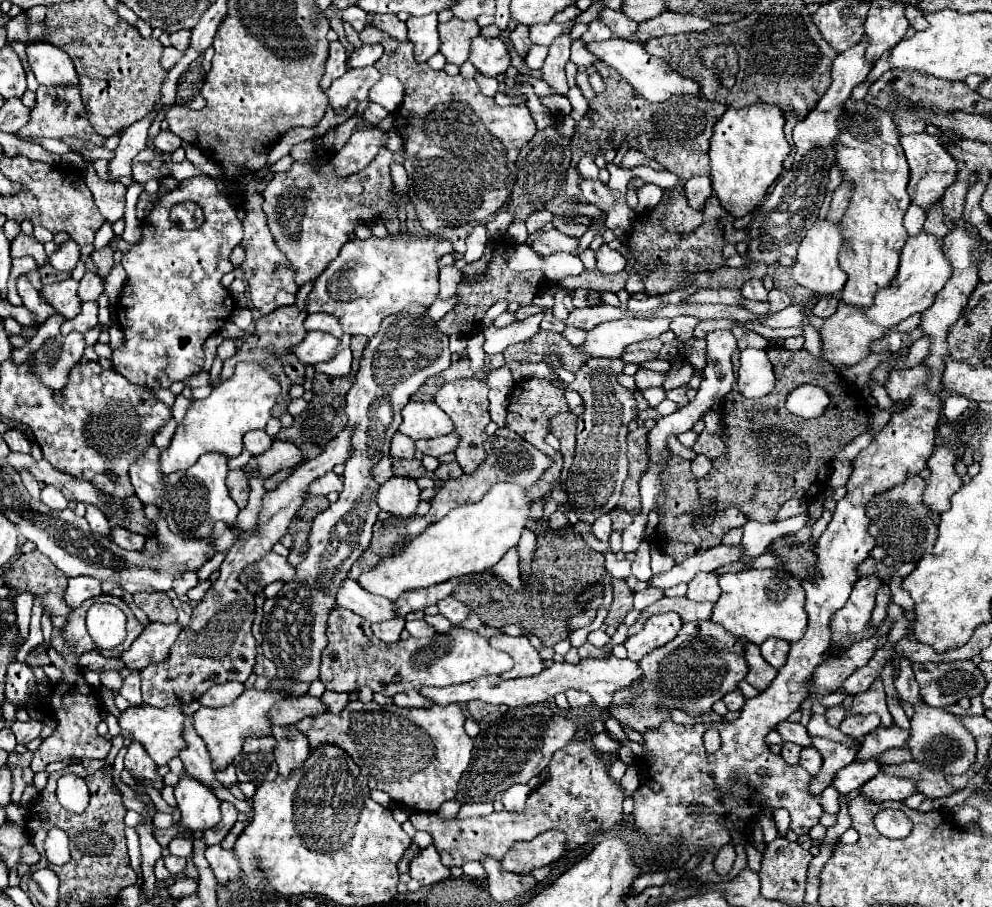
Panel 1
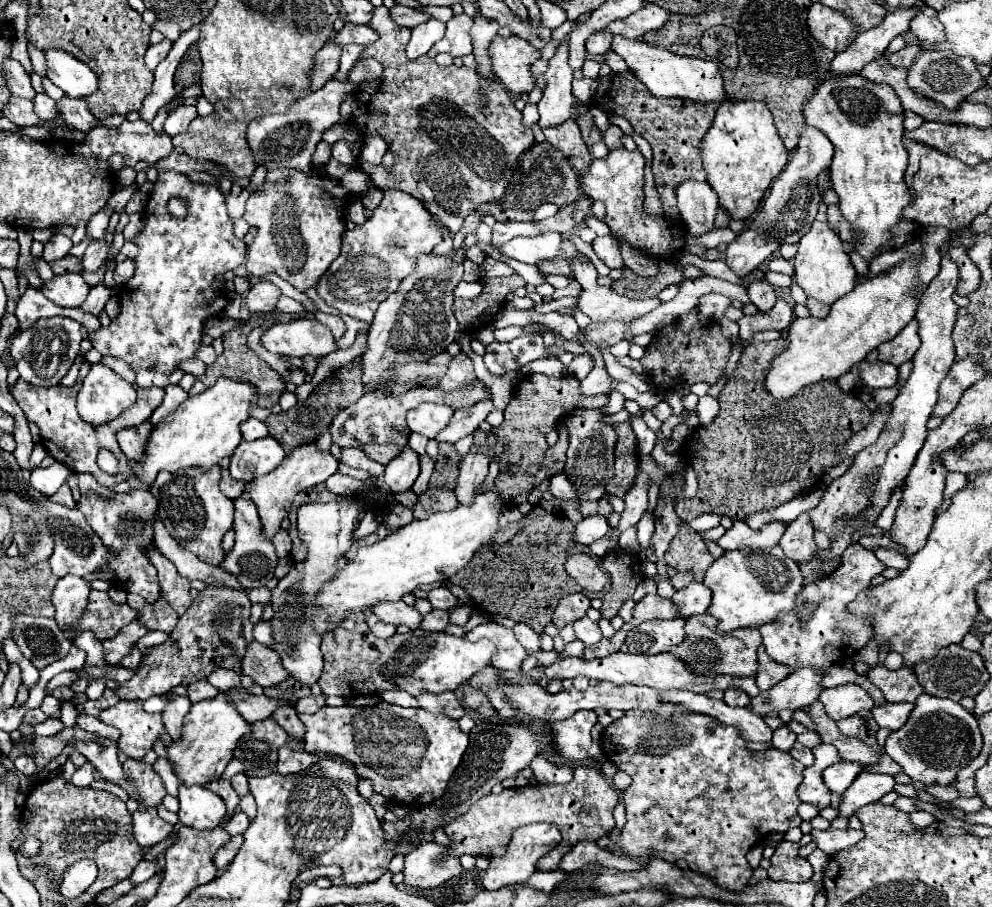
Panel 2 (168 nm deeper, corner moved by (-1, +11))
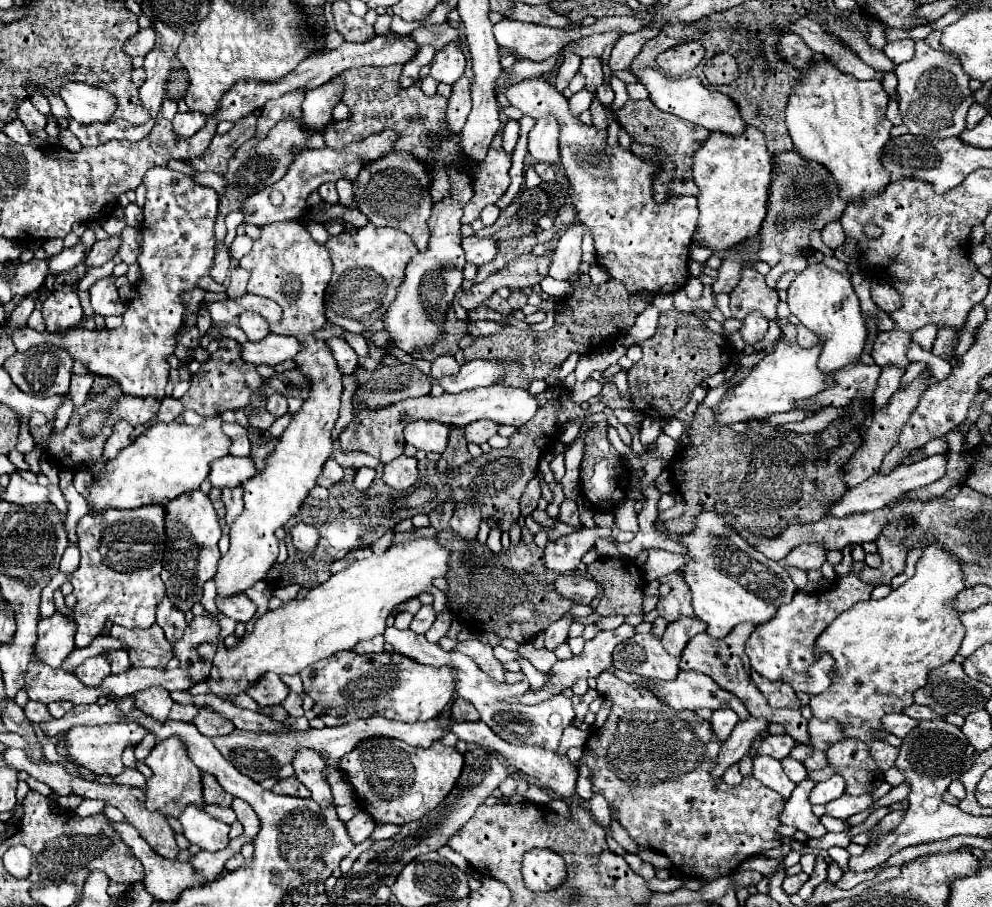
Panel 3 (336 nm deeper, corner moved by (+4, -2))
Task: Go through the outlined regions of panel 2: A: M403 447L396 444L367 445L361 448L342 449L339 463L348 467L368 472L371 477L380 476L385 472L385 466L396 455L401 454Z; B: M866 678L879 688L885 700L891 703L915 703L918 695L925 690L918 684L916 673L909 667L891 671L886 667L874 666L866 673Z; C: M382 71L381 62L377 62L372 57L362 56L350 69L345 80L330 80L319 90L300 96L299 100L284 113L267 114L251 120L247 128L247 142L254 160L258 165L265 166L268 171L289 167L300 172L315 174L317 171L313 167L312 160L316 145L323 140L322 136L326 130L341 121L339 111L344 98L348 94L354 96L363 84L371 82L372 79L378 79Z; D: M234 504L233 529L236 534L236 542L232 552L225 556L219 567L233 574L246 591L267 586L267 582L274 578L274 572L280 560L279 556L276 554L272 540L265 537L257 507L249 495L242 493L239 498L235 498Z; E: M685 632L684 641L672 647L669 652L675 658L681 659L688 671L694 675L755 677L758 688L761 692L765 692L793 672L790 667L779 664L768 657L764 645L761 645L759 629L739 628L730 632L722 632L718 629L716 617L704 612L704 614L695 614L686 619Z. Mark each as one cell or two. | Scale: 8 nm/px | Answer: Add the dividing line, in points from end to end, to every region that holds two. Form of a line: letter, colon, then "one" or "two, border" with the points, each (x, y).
A: two, border (360, 449), (373, 460), (384, 467)
B: one
C: one
D: one
E: two, border (760, 644), (756, 649), (758, 666), (754, 674), (755, 676)

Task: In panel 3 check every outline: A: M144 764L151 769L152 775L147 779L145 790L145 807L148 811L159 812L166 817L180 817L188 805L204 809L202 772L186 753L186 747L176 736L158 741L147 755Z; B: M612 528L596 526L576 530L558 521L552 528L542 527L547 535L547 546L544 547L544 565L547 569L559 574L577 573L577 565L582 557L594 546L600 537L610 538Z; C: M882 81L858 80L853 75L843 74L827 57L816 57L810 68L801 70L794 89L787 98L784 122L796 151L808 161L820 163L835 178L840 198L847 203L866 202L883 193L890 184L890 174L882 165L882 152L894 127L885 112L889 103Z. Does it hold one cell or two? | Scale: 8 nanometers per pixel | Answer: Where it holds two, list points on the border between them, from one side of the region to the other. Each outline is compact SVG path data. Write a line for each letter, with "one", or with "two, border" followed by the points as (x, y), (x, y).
A: one
B: two, border (576, 530), (562, 536), (548, 542)
C: one

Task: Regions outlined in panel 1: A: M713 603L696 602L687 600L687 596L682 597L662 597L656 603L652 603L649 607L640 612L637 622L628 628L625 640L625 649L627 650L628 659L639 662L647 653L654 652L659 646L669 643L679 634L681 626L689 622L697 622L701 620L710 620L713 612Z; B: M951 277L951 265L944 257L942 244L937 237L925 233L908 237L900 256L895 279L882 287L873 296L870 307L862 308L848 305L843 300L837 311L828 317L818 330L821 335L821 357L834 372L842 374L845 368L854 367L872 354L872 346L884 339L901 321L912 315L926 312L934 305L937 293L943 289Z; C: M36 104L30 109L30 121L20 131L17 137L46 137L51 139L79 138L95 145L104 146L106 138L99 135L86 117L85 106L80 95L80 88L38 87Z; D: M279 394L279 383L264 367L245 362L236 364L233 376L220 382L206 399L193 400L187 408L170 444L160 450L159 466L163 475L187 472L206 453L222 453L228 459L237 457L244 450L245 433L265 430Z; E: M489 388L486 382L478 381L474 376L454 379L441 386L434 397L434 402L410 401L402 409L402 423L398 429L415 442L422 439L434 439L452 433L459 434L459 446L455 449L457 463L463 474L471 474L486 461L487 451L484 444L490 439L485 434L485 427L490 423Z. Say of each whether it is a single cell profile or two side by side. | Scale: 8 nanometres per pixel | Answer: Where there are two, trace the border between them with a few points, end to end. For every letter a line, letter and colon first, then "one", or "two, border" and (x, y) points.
A: two, border (684, 623), (674, 612), (655, 614), (645, 622), (640, 631), (628, 638)
B: one
C: one
D: one
E: two, border (434, 401), (448, 417), (454, 429)

